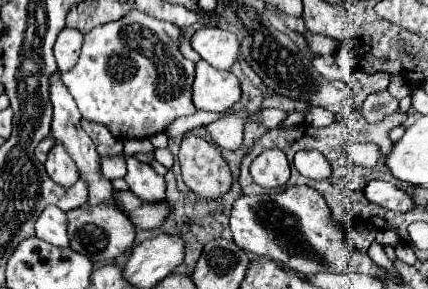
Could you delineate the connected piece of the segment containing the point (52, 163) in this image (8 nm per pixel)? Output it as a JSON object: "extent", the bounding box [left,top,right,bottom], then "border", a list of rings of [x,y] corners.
{"extent":[45,141,79,187],"border":[[[55,141],[55,147],[49,151],[45,169],[51,179],[63,187],[71,187],[79,179],[79,171],[75,171],[75,161],[67,155],[67,149]]]}

